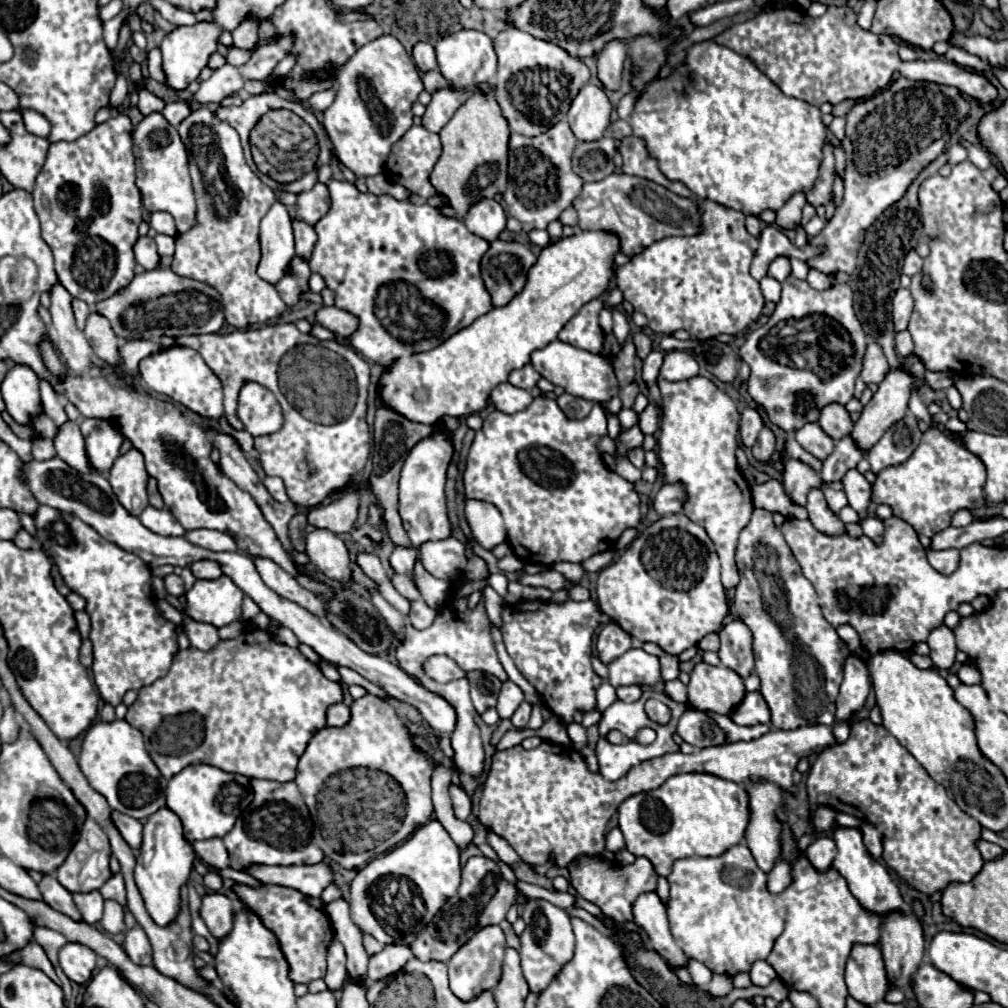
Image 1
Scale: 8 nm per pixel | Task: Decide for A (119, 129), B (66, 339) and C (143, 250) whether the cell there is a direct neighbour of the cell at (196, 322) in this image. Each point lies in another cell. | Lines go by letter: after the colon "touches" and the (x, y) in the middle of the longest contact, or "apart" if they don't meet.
A: touches (114, 292)
B: apart
C: touches (153, 269)

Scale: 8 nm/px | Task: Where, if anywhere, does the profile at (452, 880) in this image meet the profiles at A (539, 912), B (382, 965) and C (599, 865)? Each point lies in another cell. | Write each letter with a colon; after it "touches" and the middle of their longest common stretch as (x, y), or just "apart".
A: apart
B: touches (398, 943)
C: apart

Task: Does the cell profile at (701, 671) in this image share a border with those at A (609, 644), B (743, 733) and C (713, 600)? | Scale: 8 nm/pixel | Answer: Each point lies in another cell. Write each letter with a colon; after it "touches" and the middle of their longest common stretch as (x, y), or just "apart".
A: apart
B: touches (718, 714)
C: apart

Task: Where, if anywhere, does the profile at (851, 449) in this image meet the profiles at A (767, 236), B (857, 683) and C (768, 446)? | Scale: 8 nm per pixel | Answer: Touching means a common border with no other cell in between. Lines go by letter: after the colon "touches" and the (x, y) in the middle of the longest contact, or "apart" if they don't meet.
A: apart
B: apart
C: apart

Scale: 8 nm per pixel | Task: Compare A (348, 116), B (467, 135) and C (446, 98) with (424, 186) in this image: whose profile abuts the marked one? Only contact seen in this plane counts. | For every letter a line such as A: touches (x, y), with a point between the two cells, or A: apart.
A: touches (393, 144)
B: touches (435, 164)
C: touches (429, 130)

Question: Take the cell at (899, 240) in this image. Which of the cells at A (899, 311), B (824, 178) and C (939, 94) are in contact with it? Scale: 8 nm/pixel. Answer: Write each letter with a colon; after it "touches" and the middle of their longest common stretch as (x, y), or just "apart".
A: touches (891, 310)
B: apart
C: touches (890, 206)

